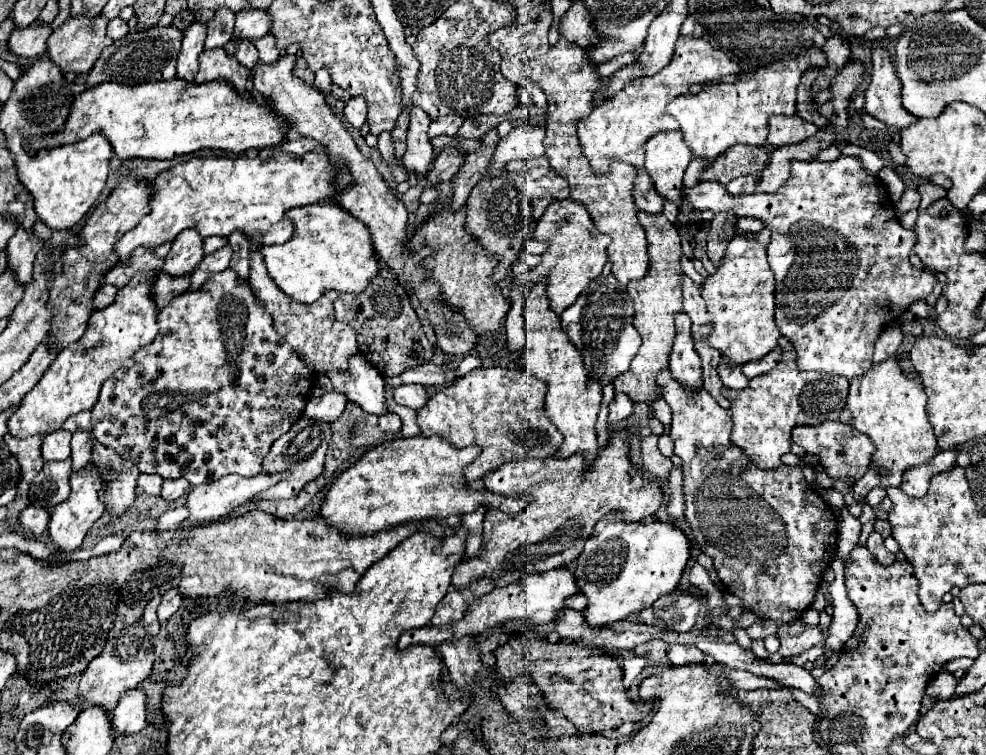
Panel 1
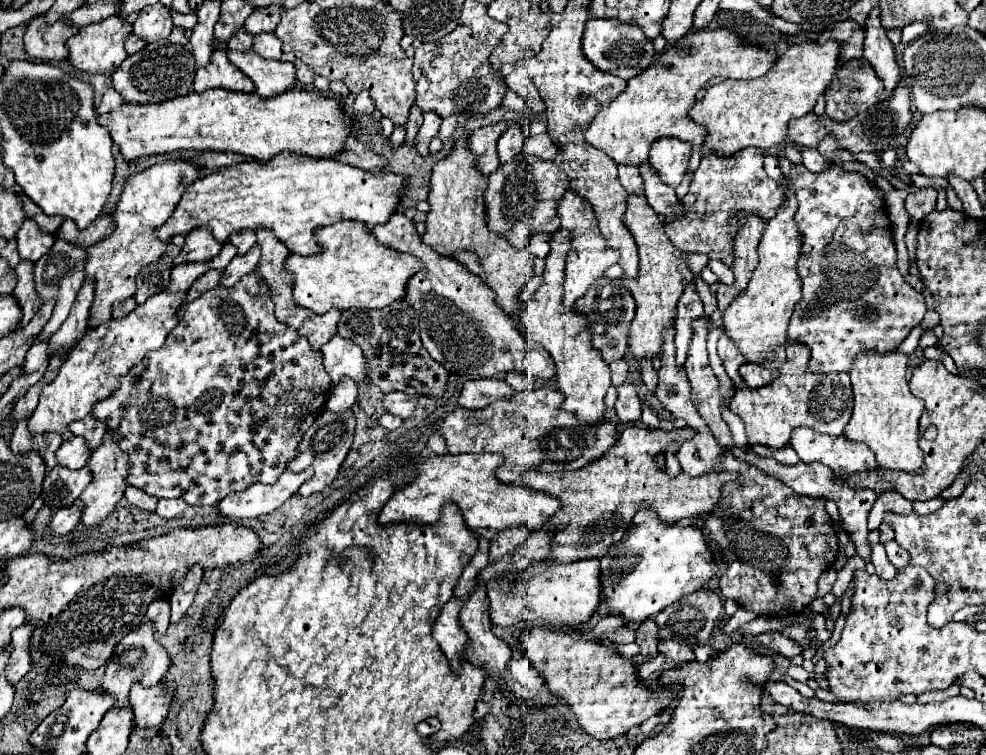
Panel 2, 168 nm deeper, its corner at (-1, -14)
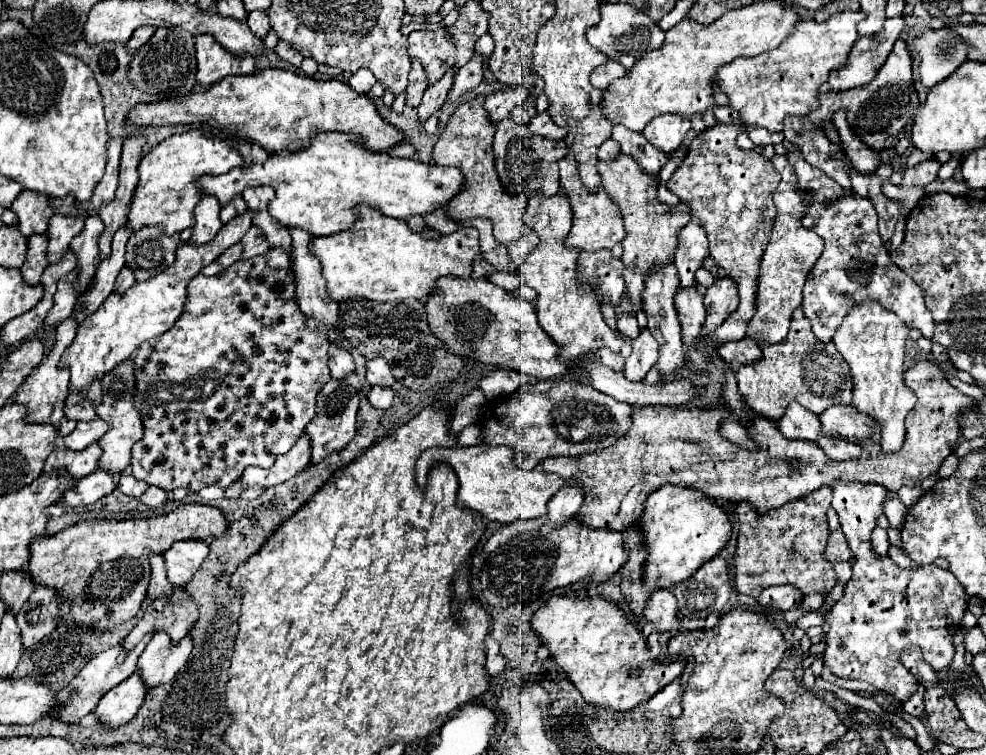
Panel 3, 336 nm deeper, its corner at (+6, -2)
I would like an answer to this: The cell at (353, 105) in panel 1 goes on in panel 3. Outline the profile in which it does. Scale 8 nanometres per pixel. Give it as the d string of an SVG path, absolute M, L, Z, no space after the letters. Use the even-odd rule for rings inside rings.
M364 68L350 76L350 86L352 86L356 92L362 92L362 94L368 94L374 84L376 84L376 78L370 74L370 70L364 70Z

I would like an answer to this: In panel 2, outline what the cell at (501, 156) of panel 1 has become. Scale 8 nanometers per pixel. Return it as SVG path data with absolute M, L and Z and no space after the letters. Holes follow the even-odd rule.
M543 132L543 134L535 136L535 138L527 138L523 142L523 152L533 154L533 156L537 156L541 160L553 160L555 154L557 154L557 146L549 138L549 134Z

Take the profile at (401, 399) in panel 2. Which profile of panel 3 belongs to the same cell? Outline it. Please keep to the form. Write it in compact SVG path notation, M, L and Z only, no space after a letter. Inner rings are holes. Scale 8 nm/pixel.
M370 358L366 360L366 380L370 386L378 384L378 386L388 386L392 388L396 384L390 366L384 358Z

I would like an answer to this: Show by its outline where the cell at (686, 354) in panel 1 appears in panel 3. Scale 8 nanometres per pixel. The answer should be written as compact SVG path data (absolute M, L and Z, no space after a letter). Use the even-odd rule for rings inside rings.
M692 218L678 232L678 250L674 254L674 264L680 274L680 286L694 286L694 272L702 266L702 260L708 256L708 238L702 230L698 218Z

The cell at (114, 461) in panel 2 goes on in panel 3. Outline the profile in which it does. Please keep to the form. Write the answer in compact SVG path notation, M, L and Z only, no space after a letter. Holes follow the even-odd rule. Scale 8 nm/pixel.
M128 358L122 362L122 366L116 366L102 378L102 402L96 406L98 418L110 422L112 430L108 430L102 440L98 442L102 448L102 458L100 458L100 470L108 472L124 472L130 466L130 448L134 442L138 442L144 436L144 426L142 418L138 414L138 408L134 406L134 358Z

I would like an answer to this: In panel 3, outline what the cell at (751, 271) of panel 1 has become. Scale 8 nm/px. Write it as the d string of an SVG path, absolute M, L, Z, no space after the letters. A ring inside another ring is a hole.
M774 156L772 158L774 168L782 174L782 182L776 188L774 204L778 208L778 216L770 234L770 244L766 246L762 266L760 266L760 278L758 278L758 300L756 300L756 312L752 320L748 322L748 336L756 342L782 342L788 334L792 312L802 304L802 286L814 268L814 262L820 258L824 250L824 242L818 234L802 226L802 218L806 216L806 206L812 202L812 196L798 188L798 178L794 174L794 168L790 166L788 158Z

